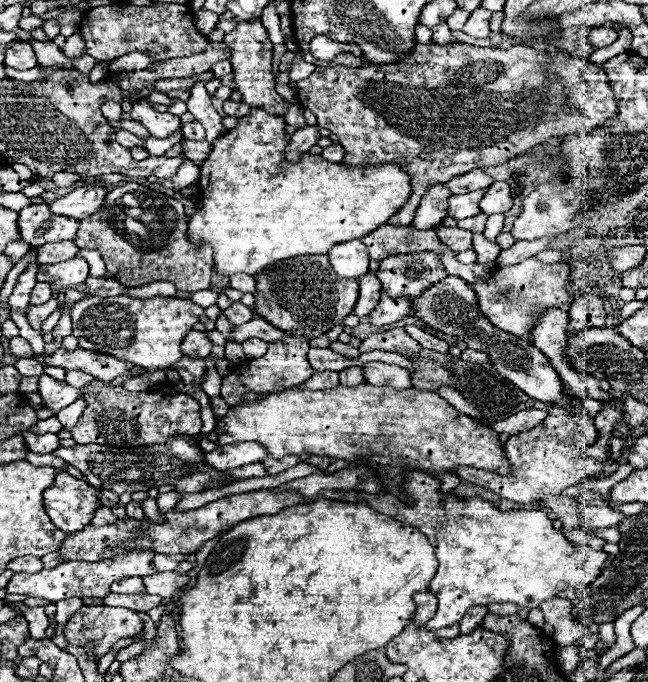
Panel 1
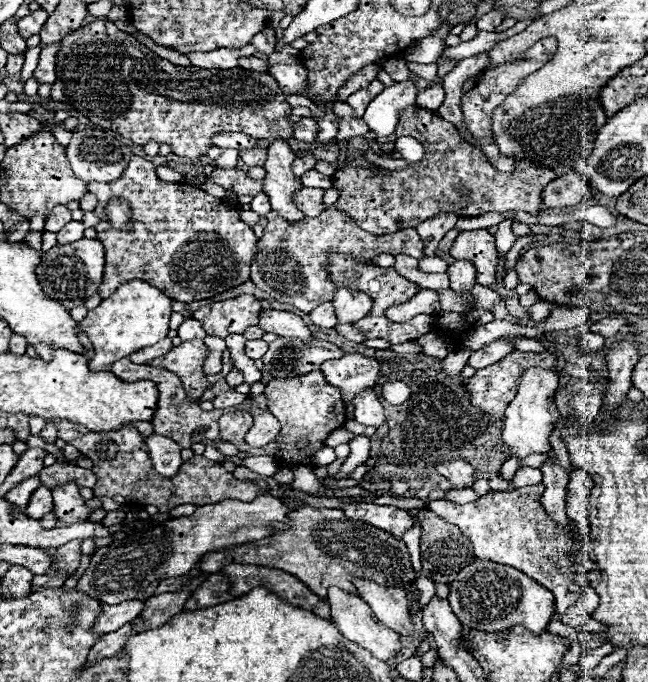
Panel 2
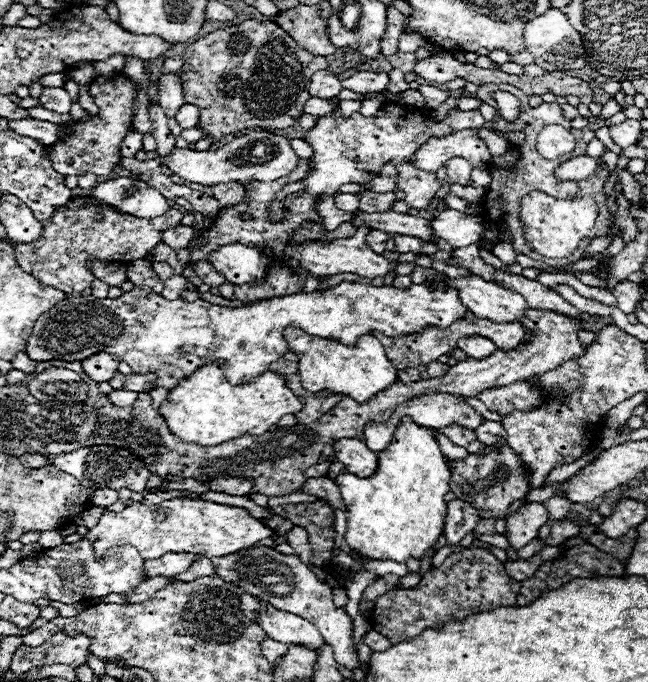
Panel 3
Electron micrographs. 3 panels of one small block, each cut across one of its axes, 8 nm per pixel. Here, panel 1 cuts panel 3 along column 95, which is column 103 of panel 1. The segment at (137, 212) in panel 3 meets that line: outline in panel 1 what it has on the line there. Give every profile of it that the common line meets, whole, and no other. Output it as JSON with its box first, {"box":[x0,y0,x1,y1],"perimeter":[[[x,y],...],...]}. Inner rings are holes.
{"box":[50,184,106,220],"perimeter":[[[86,184],[82,188],[72,190],[70,194],[54,200],[50,204],[52,214],[56,216],[68,216],[74,220],[86,220],[90,214],[94,214],[94,210],[98,210],[98,206],[102,206],[102,200],[106,196],[106,188],[104,186],[96,186],[96,184]]]}

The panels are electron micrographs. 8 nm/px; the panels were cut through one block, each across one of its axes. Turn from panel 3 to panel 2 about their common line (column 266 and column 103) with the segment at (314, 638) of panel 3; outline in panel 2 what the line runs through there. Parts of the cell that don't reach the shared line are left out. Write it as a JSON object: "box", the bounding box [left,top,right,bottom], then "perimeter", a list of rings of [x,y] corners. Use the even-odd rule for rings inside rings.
{"box":[94,600,144,634],"perimeter":[[[128,600],[114,606],[102,606],[98,622],[94,624],[94,634],[110,634],[122,628],[126,622],[132,622],[144,608],[142,600]]]}

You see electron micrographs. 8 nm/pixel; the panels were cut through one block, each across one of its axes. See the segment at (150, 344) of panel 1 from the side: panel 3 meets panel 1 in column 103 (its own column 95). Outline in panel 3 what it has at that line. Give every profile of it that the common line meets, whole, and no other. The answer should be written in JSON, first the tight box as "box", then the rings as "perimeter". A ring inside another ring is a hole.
{"box":[26,282,468,390],"perimeter":[[[342,282],[340,286],[334,286],[326,292],[298,292],[290,296],[278,296],[262,302],[254,302],[250,306],[242,308],[222,308],[204,300],[186,302],[186,300],[166,300],[160,294],[148,294],[144,290],[134,288],[132,292],[122,294],[116,300],[110,298],[94,298],[94,296],[76,296],[66,298],[64,302],[56,304],[52,310],[44,312],[34,330],[28,338],[26,354],[36,360],[84,360],[98,352],[110,352],[116,354],[120,360],[124,360],[134,374],[156,374],[156,386],[162,386],[166,390],[172,390],[180,380],[188,378],[198,370],[200,366],[206,366],[208,362],[220,362],[224,364],[228,372],[228,380],[234,384],[244,384],[246,380],[252,380],[268,370],[268,366],[276,360],[280,360],[286,354],[286,340],[282,338],[282,330],[286,326],[296,326],[306,330],[312,336],[322,338],[338,338],[340,342],[348,346],[356,346],[360,336],[366,336],[374,330],[396,338],[396,336],[412,336],[428,326],[436,328],[448,328],[454,320],[464,318],[468,308],[460,302],[460,296],[456,296],[454,290],[444,290],[444,286],[436,286],[430,290],[430,284],[412,284],[406,290],[392,288],[392,286],[364,286],[354,282]]]}

